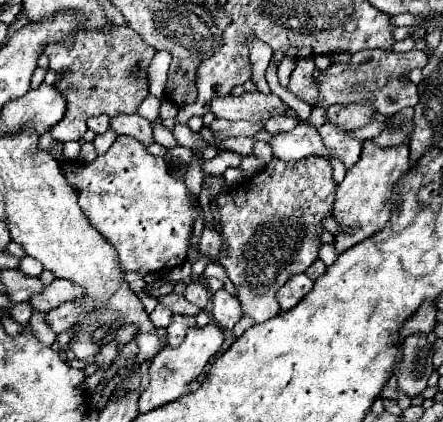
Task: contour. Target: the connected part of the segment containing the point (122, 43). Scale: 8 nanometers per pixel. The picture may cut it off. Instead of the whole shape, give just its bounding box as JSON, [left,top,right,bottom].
[45,26,155,142]

